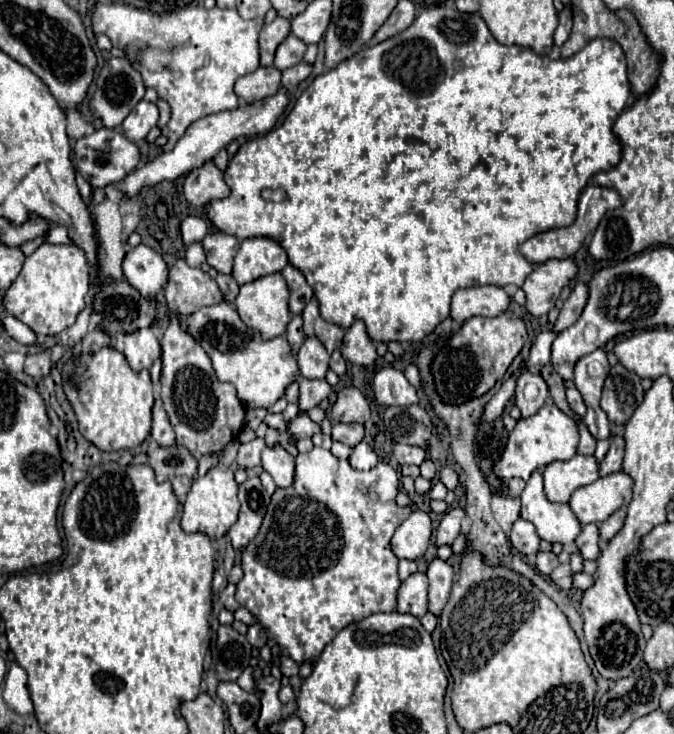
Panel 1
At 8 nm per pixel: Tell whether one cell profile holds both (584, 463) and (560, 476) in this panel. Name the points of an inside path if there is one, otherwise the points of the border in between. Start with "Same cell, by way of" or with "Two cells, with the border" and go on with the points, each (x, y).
Same cell, by way of (567, 470)

